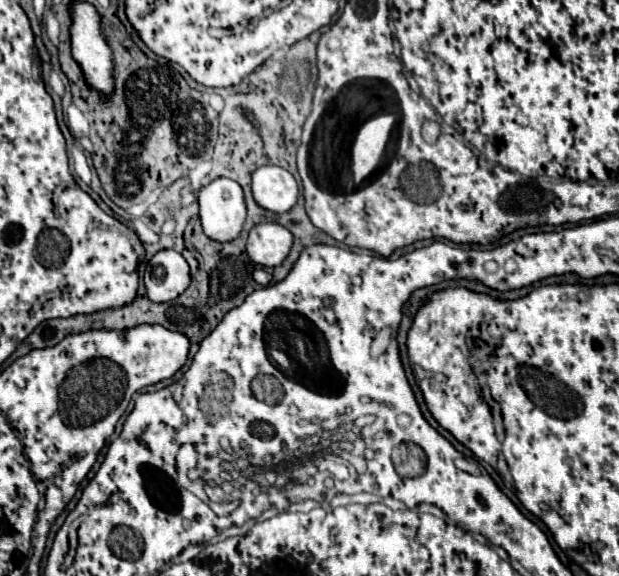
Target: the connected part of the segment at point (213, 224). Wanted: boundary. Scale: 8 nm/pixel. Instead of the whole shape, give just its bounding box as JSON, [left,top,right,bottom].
[199,179,245,241]

